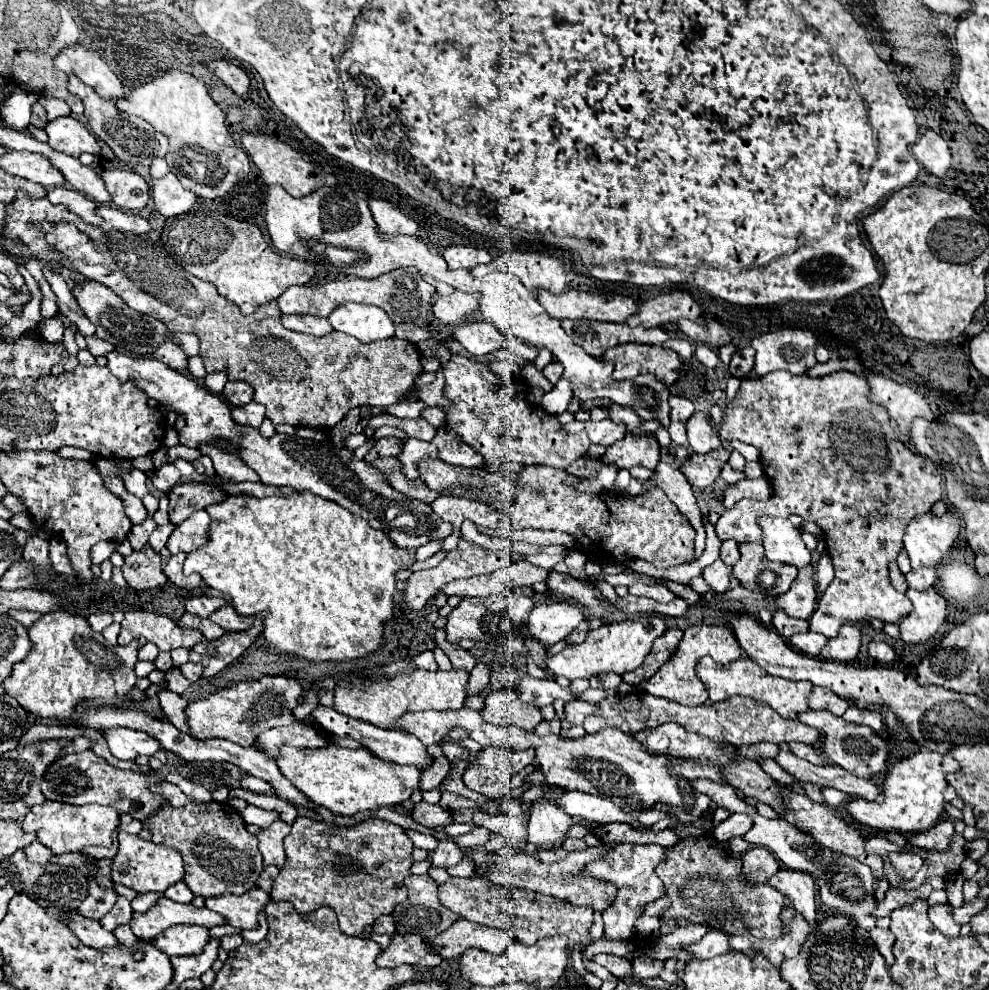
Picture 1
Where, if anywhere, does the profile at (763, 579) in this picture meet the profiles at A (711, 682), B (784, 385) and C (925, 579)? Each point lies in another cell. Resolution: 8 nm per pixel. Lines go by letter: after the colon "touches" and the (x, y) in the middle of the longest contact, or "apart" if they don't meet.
A: apart
B: touches (750, 541)
C: apart

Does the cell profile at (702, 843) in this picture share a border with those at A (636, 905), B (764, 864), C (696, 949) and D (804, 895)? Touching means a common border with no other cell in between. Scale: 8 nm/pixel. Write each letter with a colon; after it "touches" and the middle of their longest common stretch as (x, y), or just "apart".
A: touches (658, 875)
B: touches (746, 879)
C: touches (725, 933)
D: touches (781, 893)

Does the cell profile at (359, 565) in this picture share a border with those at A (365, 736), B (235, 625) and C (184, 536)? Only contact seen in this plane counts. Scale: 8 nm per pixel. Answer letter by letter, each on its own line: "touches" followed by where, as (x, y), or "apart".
A: apart
B: touches (238, 613)
C: touches (207, 532)

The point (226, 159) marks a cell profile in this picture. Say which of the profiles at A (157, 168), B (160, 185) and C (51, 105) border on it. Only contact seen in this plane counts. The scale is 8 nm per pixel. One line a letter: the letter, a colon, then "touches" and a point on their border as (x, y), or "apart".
A: touches (169, 163)
B: touches (185, 186)
C: apart

